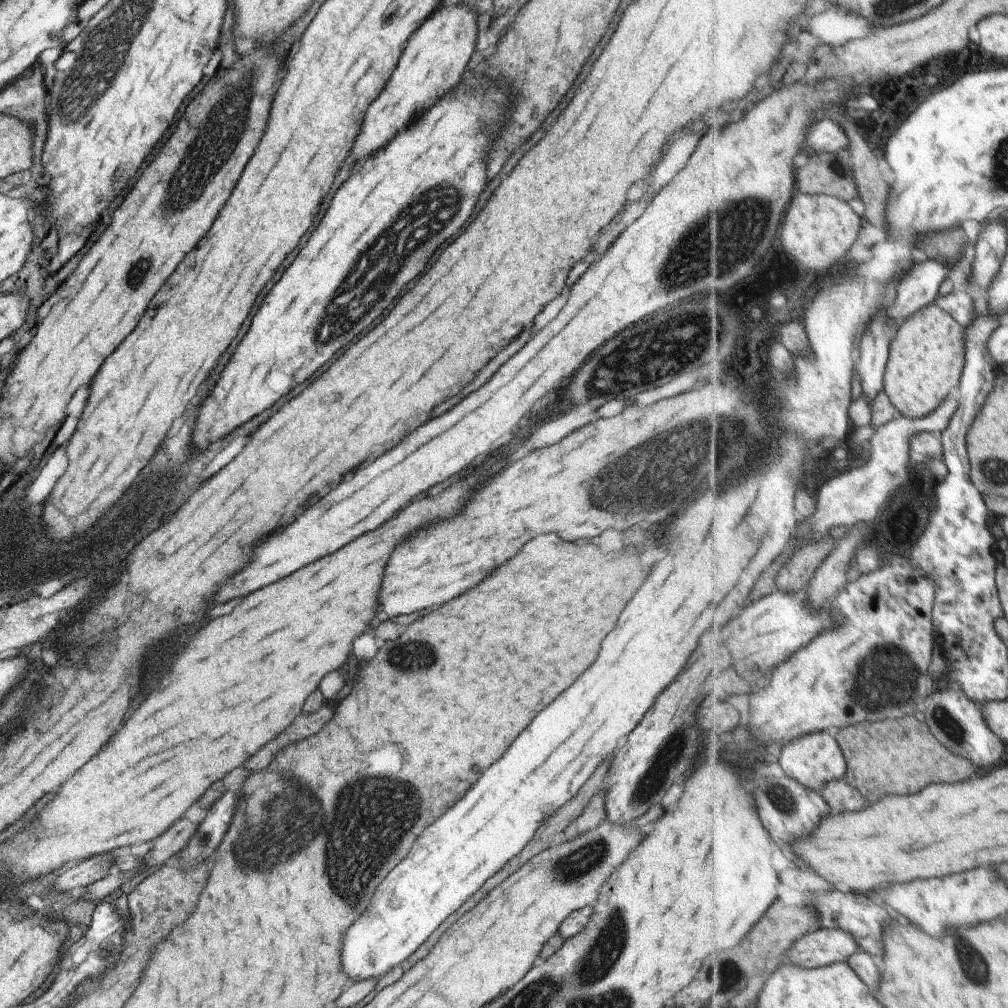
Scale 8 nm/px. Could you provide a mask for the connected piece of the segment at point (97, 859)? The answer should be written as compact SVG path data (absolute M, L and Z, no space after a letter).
M111 854L93 855L81 860L79 864L73 864L71 868L63 870L59 874L59 880L55 880L53 888L57 890L71 890L75 893L85 889L86 886L96 883L100 878L112 871Z

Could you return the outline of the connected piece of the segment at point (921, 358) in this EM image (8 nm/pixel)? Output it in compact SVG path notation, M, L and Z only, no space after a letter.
M933 303L919 309L919 312L901 322L899 334L892 343L891 356L884 376L885 393L901 415L912 419L923 418L936 411L941 403L948 401L956 393L963 380L964 368L967 363L966 334L965 326L959 324L950 312L941 308L941 305Z

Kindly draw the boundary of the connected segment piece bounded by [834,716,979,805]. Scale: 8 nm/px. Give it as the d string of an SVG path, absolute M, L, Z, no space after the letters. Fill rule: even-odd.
M905 716L905 720L877 720L877 724L846 726L835 730L834 737L847 762L844 779L858 788L871 805L887 794L903 795L905 792L905 796L909 796L909 792L921 792L921 788L929 788L931 782L963 782L979 770L969 758L955 756L927 728L927 722L917 720L917 716Z

